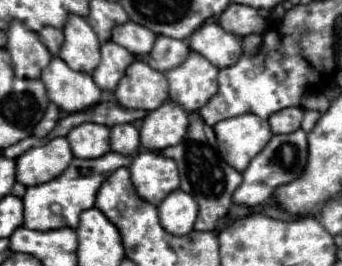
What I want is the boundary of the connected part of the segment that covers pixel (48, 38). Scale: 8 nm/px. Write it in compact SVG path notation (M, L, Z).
M44 27L42 31L38 31L38 37L50 49L52 55L58 53L58 49L62 45L62 31L60 29L56 29L56 27Z

